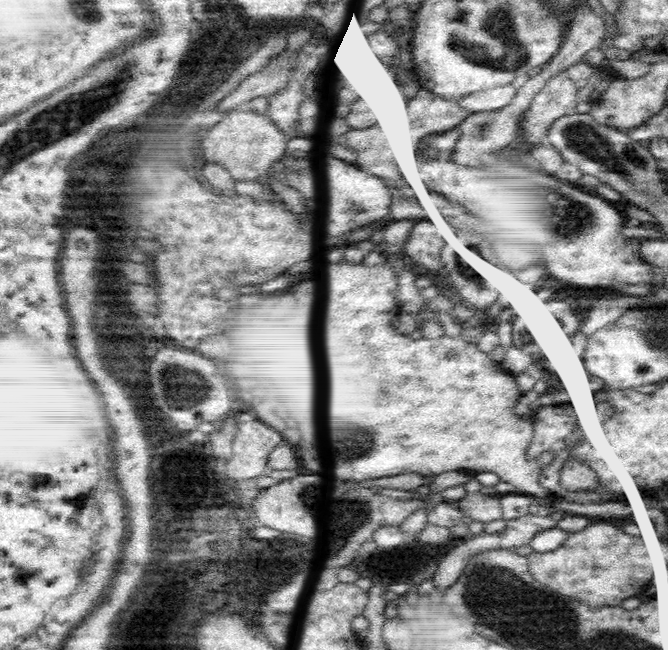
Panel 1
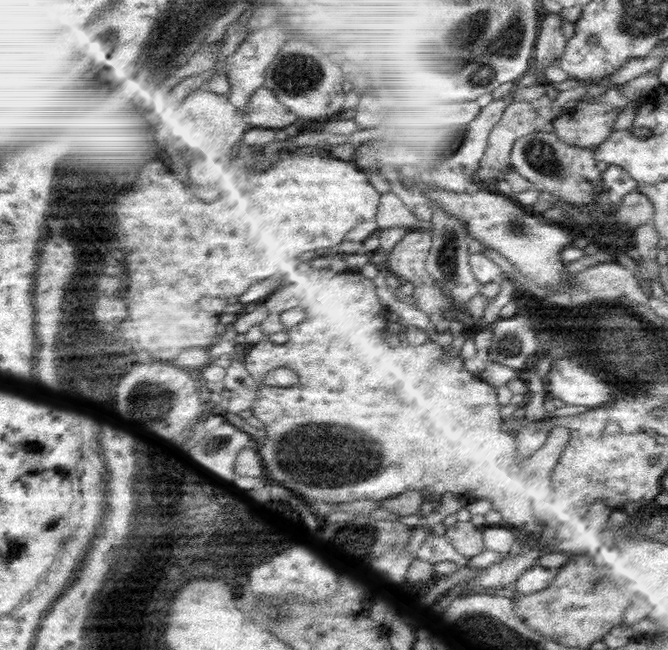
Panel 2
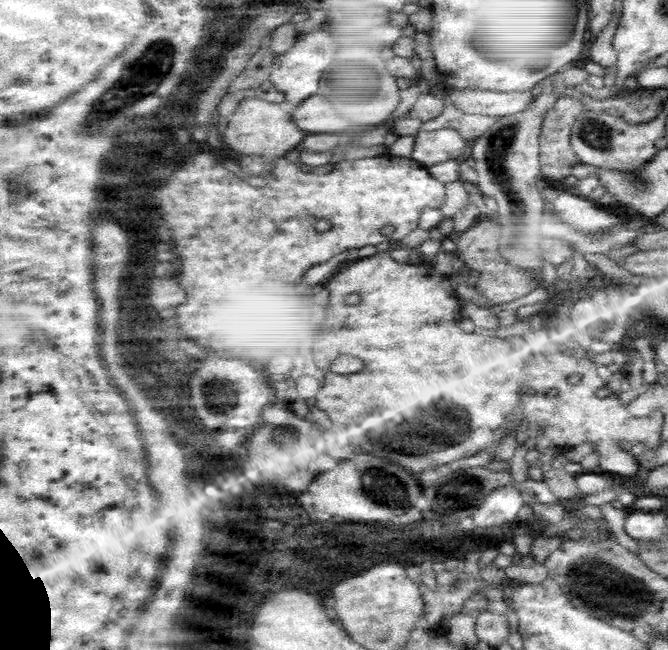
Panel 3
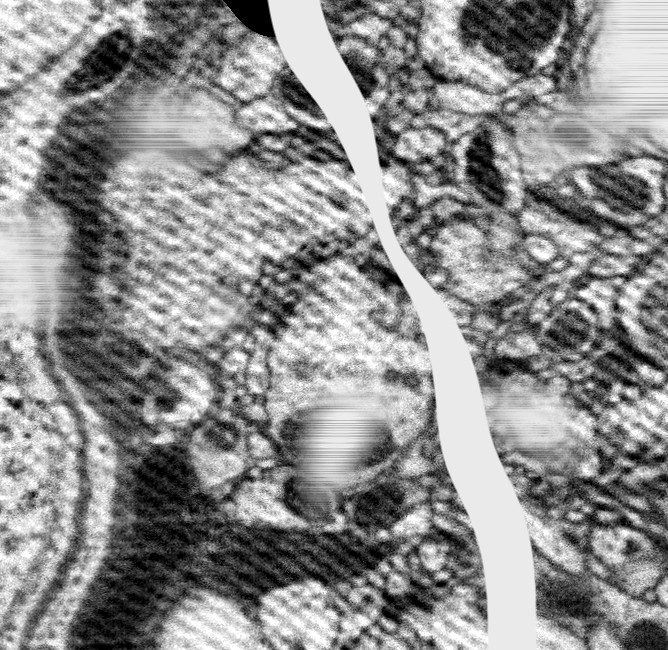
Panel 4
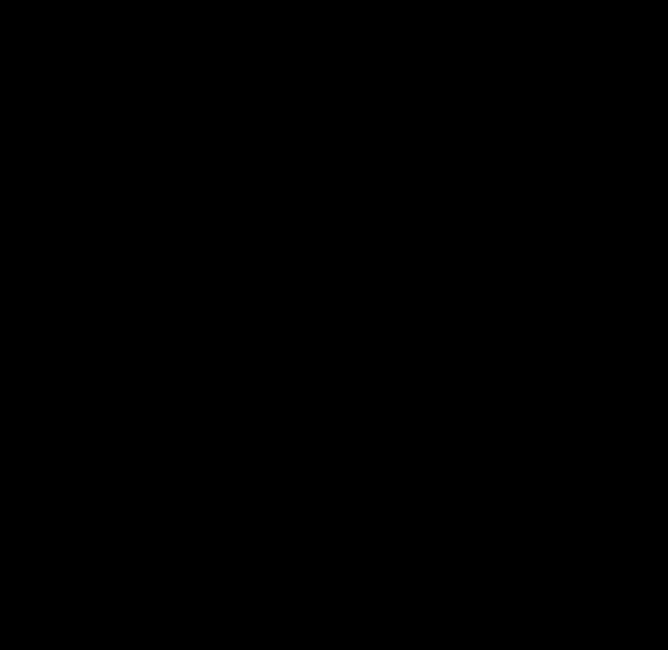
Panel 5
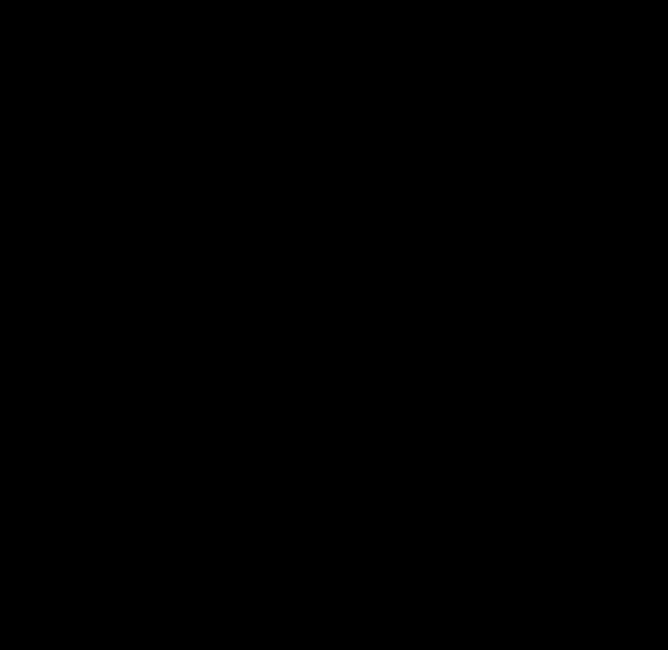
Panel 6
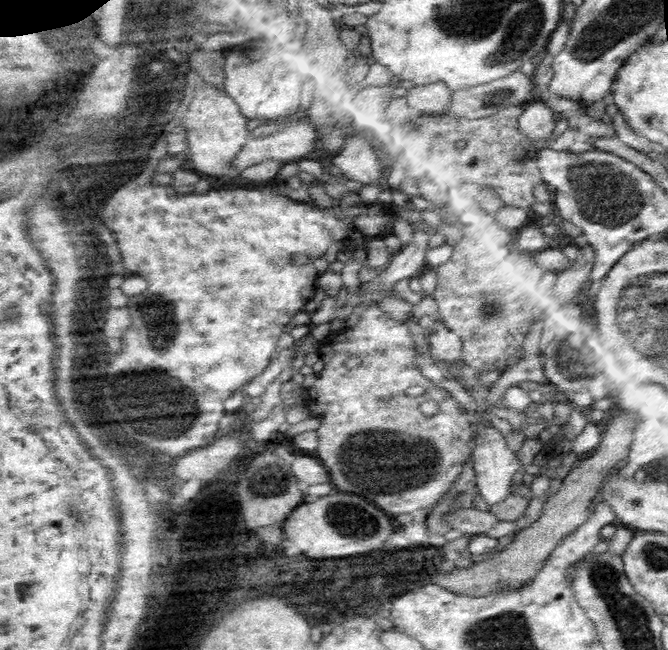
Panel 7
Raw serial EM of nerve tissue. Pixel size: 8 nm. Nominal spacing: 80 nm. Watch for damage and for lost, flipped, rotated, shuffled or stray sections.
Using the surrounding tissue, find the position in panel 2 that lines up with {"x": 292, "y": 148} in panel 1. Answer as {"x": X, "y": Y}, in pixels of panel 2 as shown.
{"x": 250, "y": 139}

